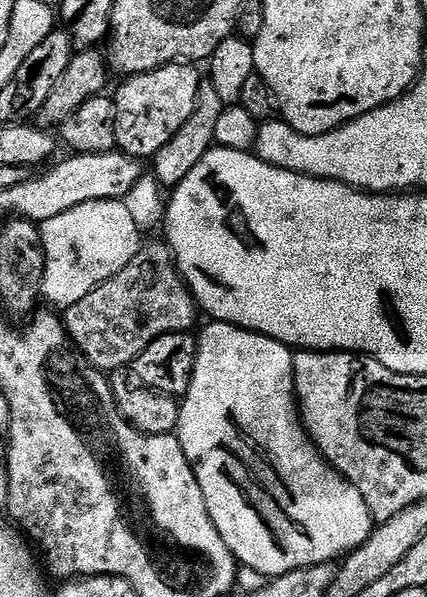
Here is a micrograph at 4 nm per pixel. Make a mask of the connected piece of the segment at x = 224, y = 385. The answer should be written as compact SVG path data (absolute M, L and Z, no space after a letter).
M220 322L206 323L206 328L197 336L197 361L191 378L191 386L180 401L181 413L177 423L176 437L183 446L183 454L187 454L187 462L193 467L195 478L203 490L203 498L207 502L207 510L227 546L233 552L238 565L250 568L265 578L286 576L300 568L310 568L316 564L328 564L354 552L369 535L373 533L375 521L367 510L367 502L363 502L363 494L355 490L351 481L340 476L325 461L321 451L313 444L312 438L305 433L305 425L301 422L301 413L297 407L297 398L293 391L293 352L278 340L261 336L257 332L249 332L245 328L237 328L233 324Z

